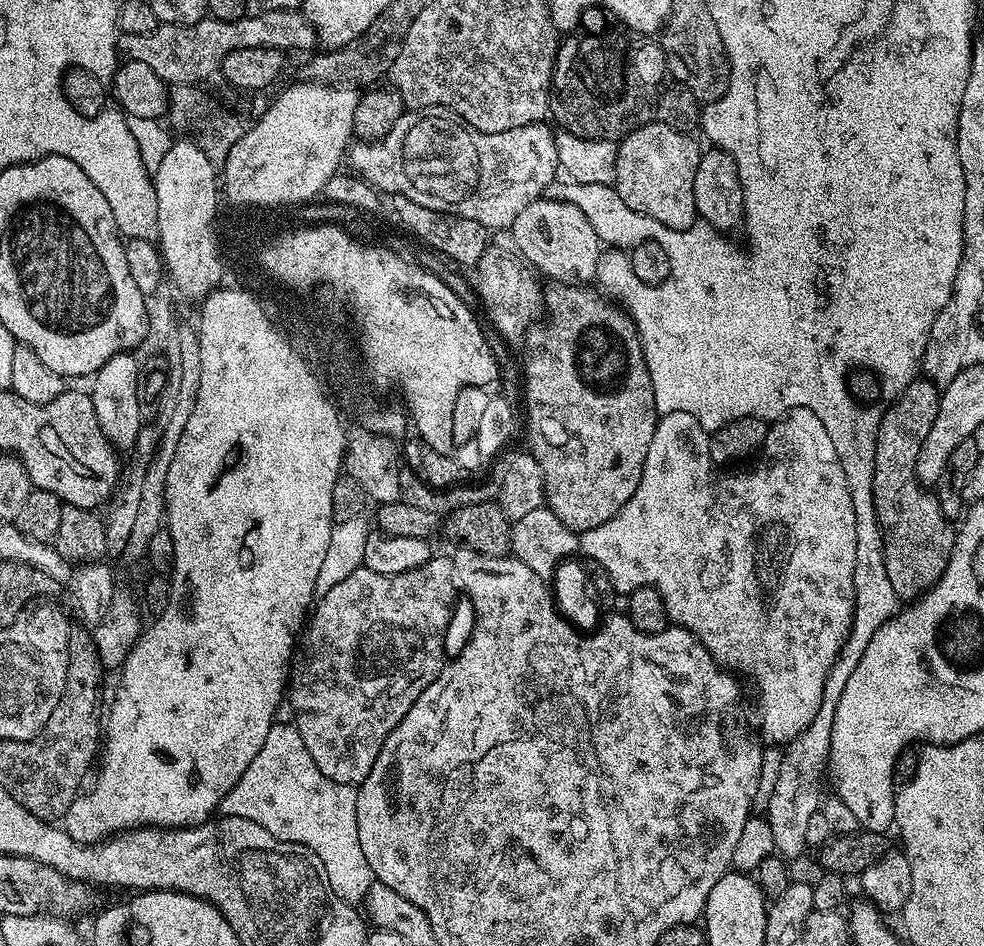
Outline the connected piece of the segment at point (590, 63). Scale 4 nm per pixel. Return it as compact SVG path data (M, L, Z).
M619 31L588 36L585 40L579 40L576 34L572 34L565 39L569 39L565 44L563 41L557 47L556 65L552 67L552 86L548 94L551 119L556 119L563 131L578 138L617 142L647 124L668 124L681 130L695 129L702 111L701 105L692 91L668 69L663 47L653 37L643 36L641 32Z

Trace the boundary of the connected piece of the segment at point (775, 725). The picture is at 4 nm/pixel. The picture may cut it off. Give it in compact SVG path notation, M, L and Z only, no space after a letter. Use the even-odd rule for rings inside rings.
M791 408L769 427L764 447L755 461L756 468L749 472L732 472L736 470L717 466L710 458L709 435L698 418L694 418L694 414L671 412L660 416L654 438L650 438L650 450L646 450L646 466L642 466L642 482L638 482L638 490L634 490L630 502L626 502L626 506L622 506L622 510L618 510L610 522L602 522L602 526L594 526L594 530L579 533L578 548L589 556L592 564L606 570L617 593L633 592L643 584L656 588L658 594L662 594L662 602L666 602L669 621L675 627L694 634L694 638L702 642L702 646L721 668L756 680L756 692L760 695L756 700L756 712L760 715L759 739L768 746L787 746L794 738L798 738L798 734L802 734L802 730L806 730L806 726L810 726L814 714L818 714L818 706L822 706L824 701L826 678L840 655L852 625L856 553L852 492L846 486L846 470L842 470L838 450L834 450L834 442L830 442L830 434L826 434L826 426L822 426L822 418L818 418L818 414L809 408Z

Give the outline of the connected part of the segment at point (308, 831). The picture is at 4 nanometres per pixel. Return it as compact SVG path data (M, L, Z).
M295 723L272 725L270 734L266 734L266 742L262 742L262 750L258 750L254 762L246 766L246 774L238 778L238 786L234 786L234 790L230 790L226 798L222 798L218 812L220 816L250 818L250 822L258 822L258 826L270 830L276 840L306 846L322 858L324 868L328 872L328 885L338 894L345 891L344 872L352 868L352 852L354 856L360 850L356 821L356 788L326 778L326 774L322 774L322 770L314 766L314 758L310 758L310 750L306 750L306 742L302 742L302 734L298 734Z

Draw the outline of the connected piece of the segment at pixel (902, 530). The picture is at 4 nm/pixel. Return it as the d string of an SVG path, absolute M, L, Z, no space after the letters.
M927 378L911 380L902 390L902 394L891 401L887 409L883 409L880 425L876 431L876 449L874 450L874 514L878 518L878 526L882 530L882 550L886 558L886 574L890 578L890 586L894 586L894 594L904 602L915 602L931 590L942 578L946 566L950 562L950 554L954 550L957 529L946 514L942 514L939 495L931 487L920 483L916 476L918 450L922 450L922 442L926 442L926 434L930 434L930 426L934 426L934 418L938 418L941 389Z

